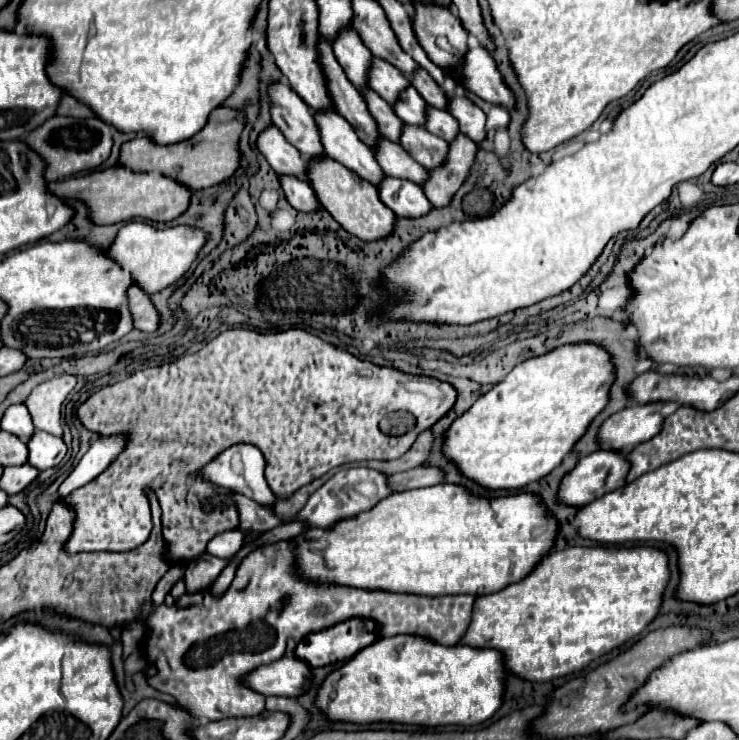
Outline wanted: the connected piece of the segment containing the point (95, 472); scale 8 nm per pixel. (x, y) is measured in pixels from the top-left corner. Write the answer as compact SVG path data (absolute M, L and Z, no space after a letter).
M122 434L99 436L97 440L93 440L89 452L59 486L59 496L67 496L75 488L81 488L93 478L97 478L115 460L115 456L123 451L125 444L126 436Z

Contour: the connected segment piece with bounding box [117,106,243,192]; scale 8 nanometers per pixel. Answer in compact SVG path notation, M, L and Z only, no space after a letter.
M215 108L211 112L211 118L207 120L205 128L197 132L193 138L183 140L179 144L171 146L157 146L145 136L137 136L121 146L119 152L119 166L129 168L131 172L161 172L163 176L169 176L173 180L179 180L179 184L185 184L191 192L221 184L227 180L239 166L239 134L243 130L243 114L231 110L231 108Z

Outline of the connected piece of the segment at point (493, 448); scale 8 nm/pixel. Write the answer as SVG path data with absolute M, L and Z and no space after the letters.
M567 344L517 364L503 382L493 386L487 394L459 416L443 434L443 456L451 460L457 470L487 490L519 490L529 482L541 480L571 452L573 444L585 434L591 420L609 402L609 386L613 382L613 366L609 354L597 344Z

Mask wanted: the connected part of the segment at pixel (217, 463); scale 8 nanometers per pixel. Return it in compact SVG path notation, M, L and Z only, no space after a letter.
M235 444L235 446L227 448L223 454L219 454L213 462L209 462L201 470L201 476L205 476L207 480L215 482L221 488L231 488L233 492L249 496L251 500L255 500L255 502L259 502L263 506L275 506L279 498L271 492L263 472L265 472L265 458L263 458L261 450L251 446L251 444Z

